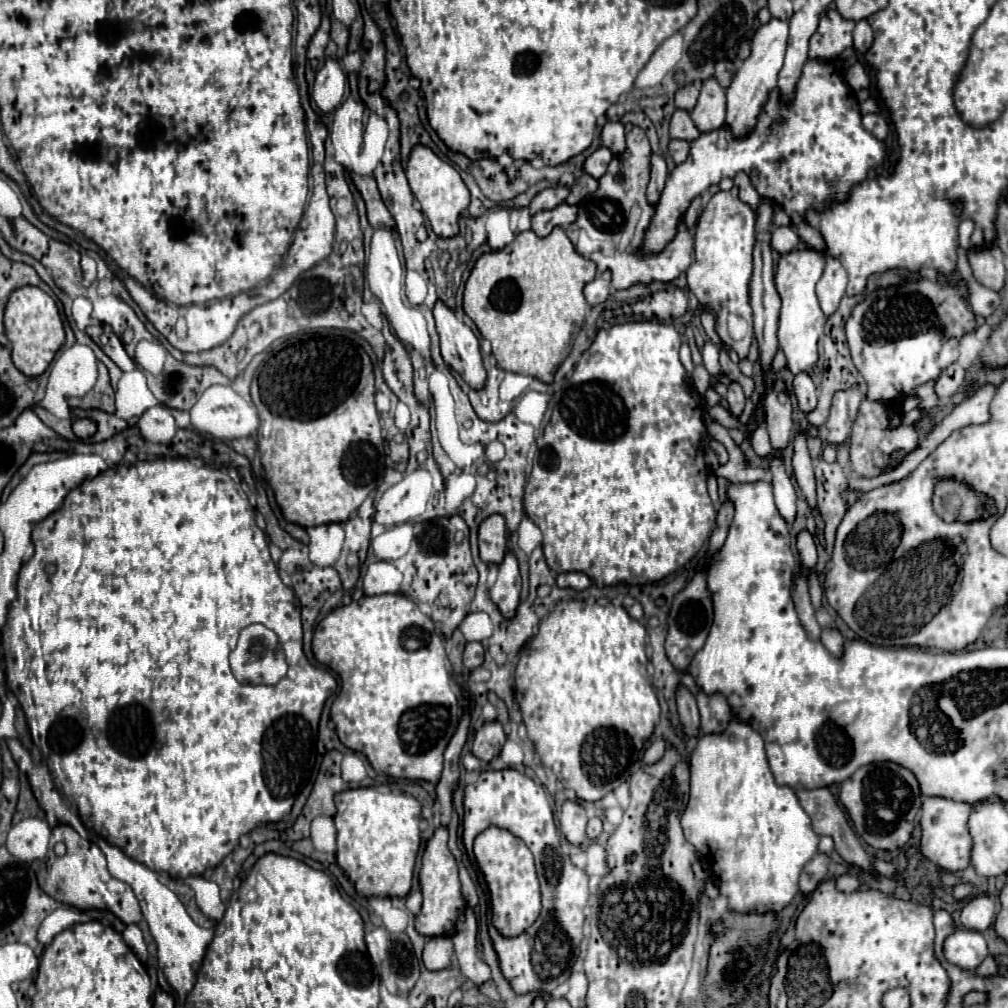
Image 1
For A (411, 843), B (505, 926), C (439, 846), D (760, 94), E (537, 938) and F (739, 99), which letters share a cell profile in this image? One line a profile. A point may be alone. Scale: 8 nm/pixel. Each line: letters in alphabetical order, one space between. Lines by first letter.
A
B
C
D F
E

